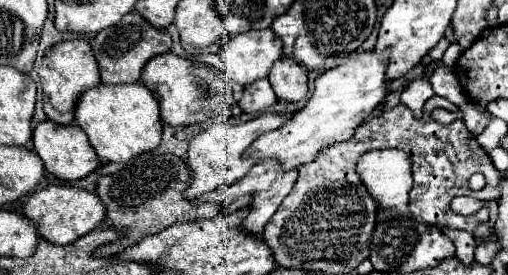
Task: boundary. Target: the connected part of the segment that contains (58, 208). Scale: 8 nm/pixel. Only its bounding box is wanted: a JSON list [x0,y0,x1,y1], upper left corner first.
[23,186,105,244]

